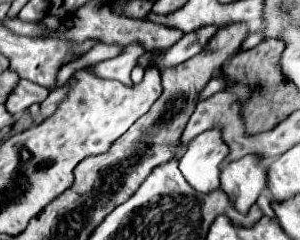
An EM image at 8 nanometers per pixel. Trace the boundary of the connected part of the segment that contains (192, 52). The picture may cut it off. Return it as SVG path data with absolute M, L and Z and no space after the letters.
M218 26L198 28L198 30L190 32L190 34L184 34L172 48L162 50L162 54L152 52L152 66L168 68L168 66L176 66L176 64L186 62L188 58L196 56L202 48L206 48L206 44L216 34L216 30L218 30Z

